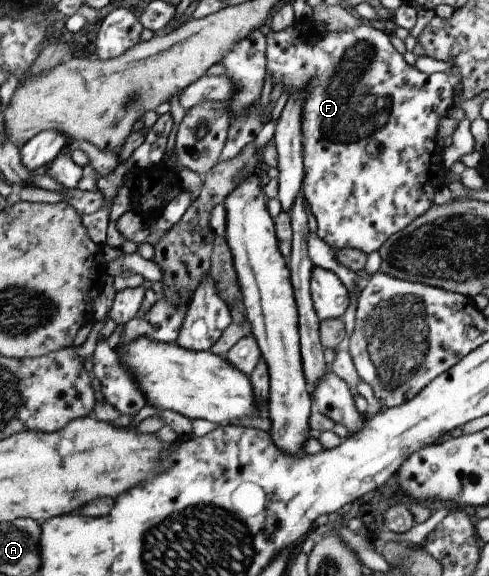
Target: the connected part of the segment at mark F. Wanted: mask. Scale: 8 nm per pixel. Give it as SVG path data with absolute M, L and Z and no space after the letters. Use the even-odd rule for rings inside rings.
M296 19L291 23L289 29L283 29L279 33L273 30L267 33L267 73L271 77L274 85L281 85L287 93L305 93L305 105L303 105L303 161L305 168L305 179L303 179L303 195L306 203L315 221L317 221L317 232L319 239L323 239L327 245L334 250L353 248L369 254L378 249L397 231L405 229L411 221L421 217L423 213L429 211L429 207L434 204L433 199L435 191L445 185L448 170L444 165L442 150L437 145L436 138L439 133L439 119L447 116L447 111L453 107L452 83L445 73L435 72L427 75L421 72L417 67L410 65L405 61L393 46L390 37L385 33L372 28L371 26L355 27L355 29L343 29L339 33L325 33L321 39L313 39L315 31L315 22L313 19Z

